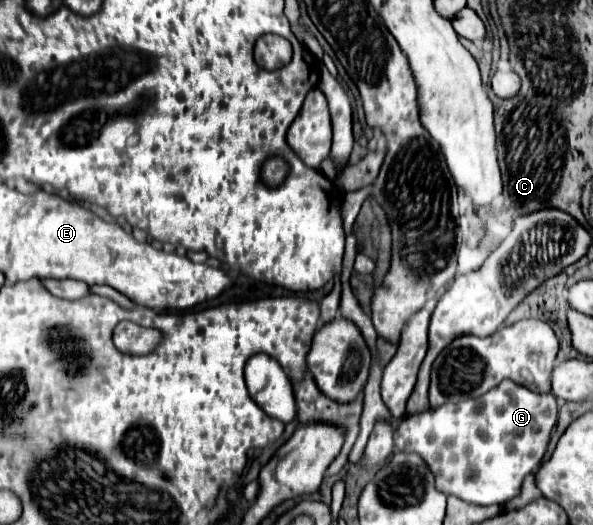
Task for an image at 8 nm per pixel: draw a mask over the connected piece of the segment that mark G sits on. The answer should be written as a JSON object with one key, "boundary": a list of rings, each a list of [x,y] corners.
{"boundary":[[[504,380],[500,386],[496,386],[494,390],[486,392],[484,396],[480,396],[478,400],[464,400],[464,402],[458,402],[458,404],[444,404],[442,408],[430,408],[426,412],[420,412],[420,414],[414,414],[414,416],[406,416],[402,418],[402,422],[398,424],[396,432],[394,432],[394,446],[396,450],[406,450],[406,452],[418,452],[428,464],[430,464],[430,470],[434,472],[436,476],[436,484],[438,484],[438,490],[446,492],[446,494],[454,494],[458,498],[462,498],[464,502],[470,502],[470,504],[482,504],[482,506],[490,506],[490,504],[504,504],[506,500],[514,498],[520,494],[520,488],[522,488],[522,480],[530,474],[530,472],[536,472],[538,466],[540,466],[540,460],[544,458],[544,452],[548,448],[548,442],[550,442],[550,434],[556,426],[556,416],[558,416],[558,406],[556,406],[556,398],[552,394],[534,394],[530,392],[528,388],[524,386],[518,386],[514,384],[512,380]]]}

